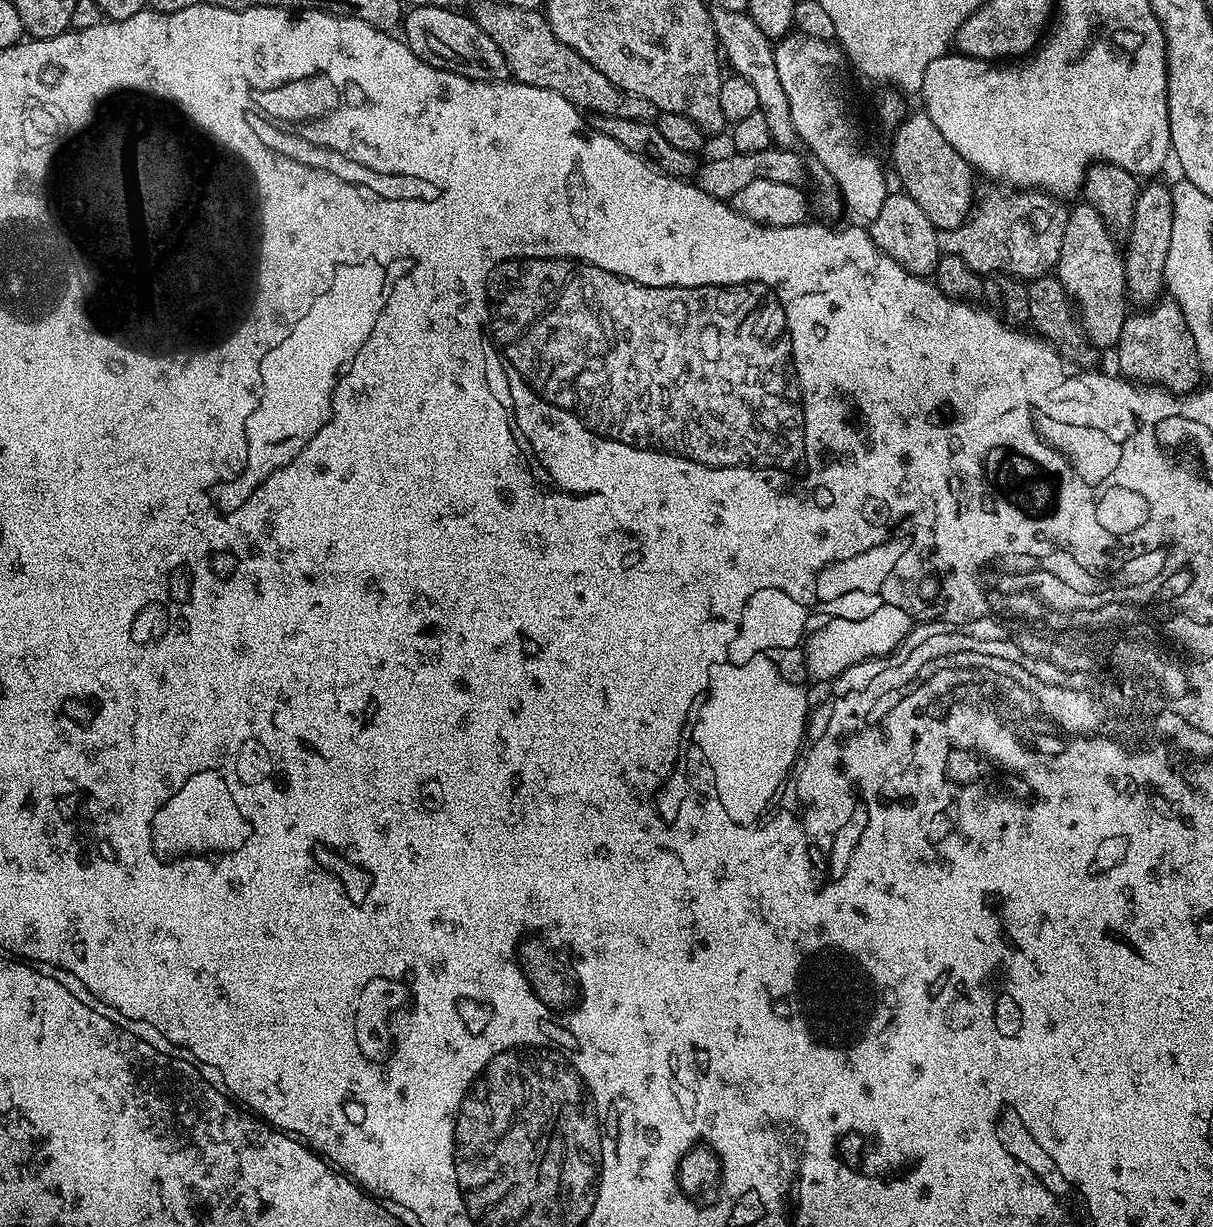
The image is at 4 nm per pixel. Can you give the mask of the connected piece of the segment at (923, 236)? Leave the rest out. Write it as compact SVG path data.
M893 191L886 202L882 202L882 211L878 218L870 221L870 235L878 250L894 258L894 262L898 262L898 266L902 266L910 274L928 278L935 273L942 255L938 230L930 222L930 218L922 214L922 206L918 206L914 198L904 195L903 191Z

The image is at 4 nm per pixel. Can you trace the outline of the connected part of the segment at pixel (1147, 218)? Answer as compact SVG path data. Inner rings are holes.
M1148 182L1143 185L1140 189L1140 193L1138 194L1138 202L1134 206L1134 210L1132 211L1132 226L1128 229L1126 233L1126 239L1128 239L1128 248L1126 244L1126 255L1124 256L1124 277L1126 278L1126 286L1128 287L1128 295L1127 299L1129 301L1132 300L1136 303L1136 306L1151 306L1156 303L1156 301L1161 297L1161 294L1165 291L1164 284L1164 271L1166 270L1166 254L1169 253L1170 247L1170 226L1173 225L1173 213L1174 207L1171 202L1171 190L1167 183L1165 184L1152 184L1156 182Z

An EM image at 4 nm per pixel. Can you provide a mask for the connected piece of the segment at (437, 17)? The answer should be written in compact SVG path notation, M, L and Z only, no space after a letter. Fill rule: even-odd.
M418 6L408 8L402 16L402 39L419 60L430 66L444 68L459 76L482 82L507 81L510 73L502 50L480 27L471 15L456 12L452 8Z

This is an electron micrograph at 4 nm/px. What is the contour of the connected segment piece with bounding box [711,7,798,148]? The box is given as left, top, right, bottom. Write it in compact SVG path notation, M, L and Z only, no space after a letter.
M713 7L711 13L719 51L726 57L727 63L728 60L732 63L731 71L746 78L746 82L751 82L754 86L760 103L759 112L770 125L773 145L792 148L798 137L790 118L790 102L786 102L786 90L782 90L778 70L774 67L773 41L769 40L766 34L762 34L762 30L758 30L758 26L748 17L747 11L735 12L732 8Z

